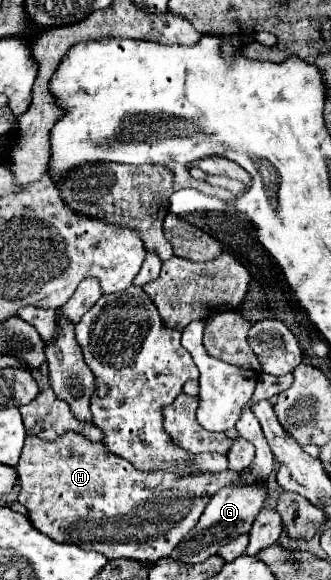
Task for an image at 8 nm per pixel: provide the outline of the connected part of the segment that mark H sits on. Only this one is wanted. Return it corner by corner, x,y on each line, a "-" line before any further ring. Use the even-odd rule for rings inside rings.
250,406
244,408
240,420
236,422
236,430
240,436
250,440
256,446
256,458
252,466
244,472
208,472
208,474
194,474
194,476
178,476
172,472
138,472
128,460
114,456
102,444
86,440
86,436
76,432
66,432
54,442
40,440
38,436
28,436
22,448
20,462
16,466
20,496
18,502
28,508
28,518
32,524
58,542
74,542
82,550
96,550
106,554
108,560
116,558
132,558
132,560
158,560
166,558
174,546
186,536
186,532
198,522
200,514
204,512
206,504
222,486
242,486
242,484
264,484
274,470
274,456
266,438
262,436
262,428
252,414

